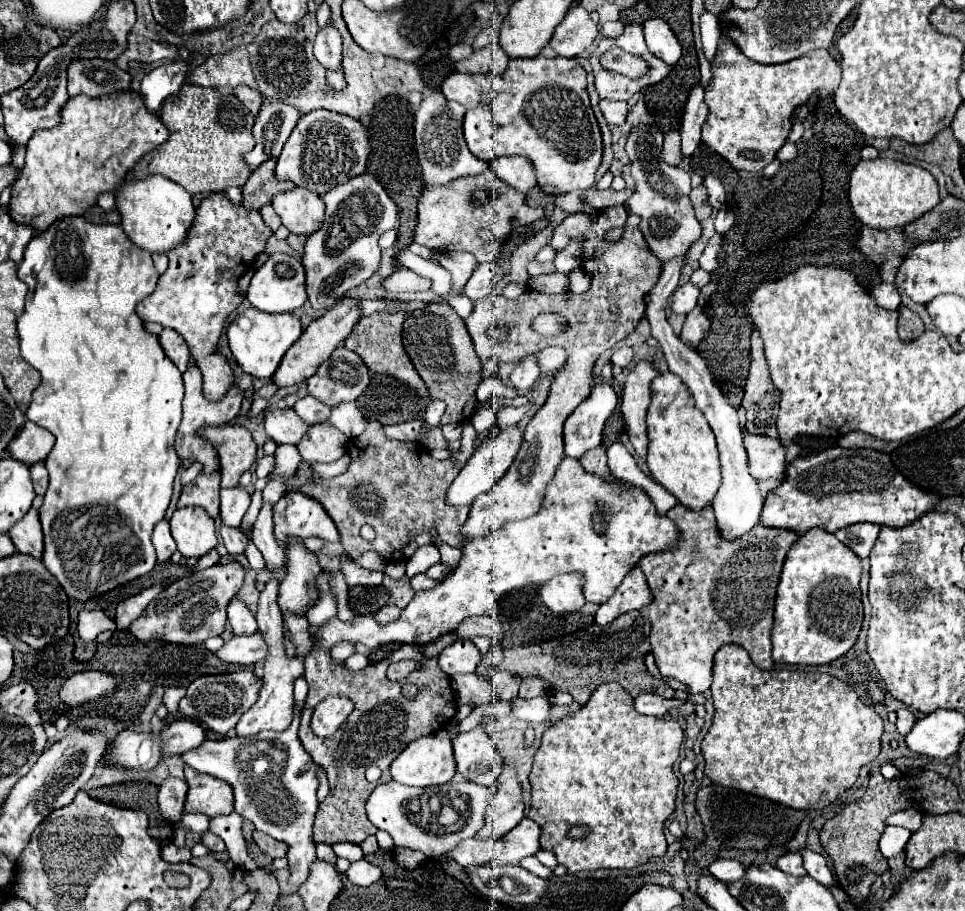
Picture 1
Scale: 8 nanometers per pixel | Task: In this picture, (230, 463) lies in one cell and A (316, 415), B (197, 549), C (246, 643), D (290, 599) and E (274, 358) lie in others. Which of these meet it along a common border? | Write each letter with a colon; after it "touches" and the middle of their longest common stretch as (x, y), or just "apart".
A: apart
B: apart
C: apart
D: apart
E: apart

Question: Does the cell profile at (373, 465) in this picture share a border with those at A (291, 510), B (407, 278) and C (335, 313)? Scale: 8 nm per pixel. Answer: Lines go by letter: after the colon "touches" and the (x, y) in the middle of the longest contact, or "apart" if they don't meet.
A: touches (325, 510)
B: apart
C: apart

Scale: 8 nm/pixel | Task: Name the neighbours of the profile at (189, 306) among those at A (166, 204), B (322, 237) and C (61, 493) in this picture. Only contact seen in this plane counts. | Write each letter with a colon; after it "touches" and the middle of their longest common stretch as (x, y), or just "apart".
A: touches (187, 233)
B: apart
C: touches (143, 299)

